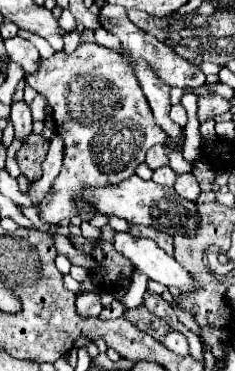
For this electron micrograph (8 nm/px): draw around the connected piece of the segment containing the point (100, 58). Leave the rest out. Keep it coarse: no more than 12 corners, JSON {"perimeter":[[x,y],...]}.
{"perimeter":[[54,52],[24,80],[64,140],[40,202],[56,225],[88,184],[130,178],[166,132],[120,54]]}

